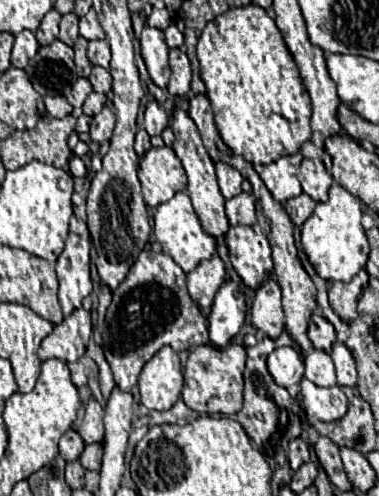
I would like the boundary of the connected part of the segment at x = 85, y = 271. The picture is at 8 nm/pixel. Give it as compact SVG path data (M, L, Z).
M70 234L64 252L58 256L56 274L59 283L58 300L62 313L67 318L73 310L82 307L82 300L93 289L90 242L76 234Z

